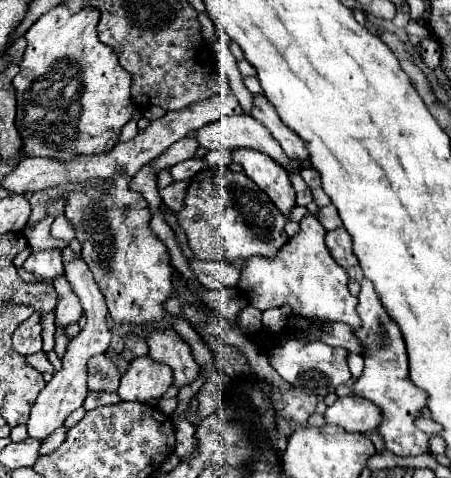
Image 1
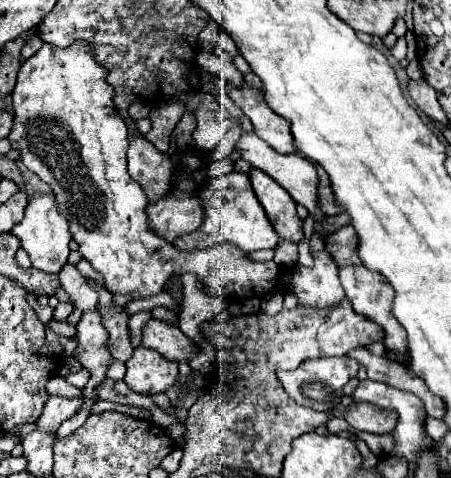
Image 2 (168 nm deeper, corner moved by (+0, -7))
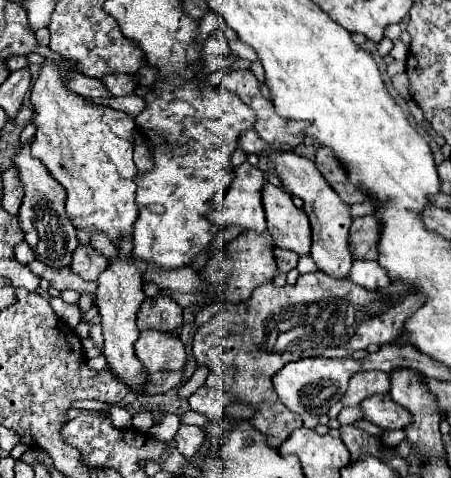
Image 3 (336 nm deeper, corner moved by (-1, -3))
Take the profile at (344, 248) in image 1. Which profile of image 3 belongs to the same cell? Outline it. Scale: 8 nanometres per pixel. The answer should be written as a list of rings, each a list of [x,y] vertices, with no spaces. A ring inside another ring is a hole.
[[[366,215],[354,219],[350,227],[350,251],[354,259],[378,259],[380,223],[376,217]]]

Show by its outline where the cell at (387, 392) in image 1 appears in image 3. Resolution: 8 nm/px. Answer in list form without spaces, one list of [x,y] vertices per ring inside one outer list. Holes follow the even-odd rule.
[[[364,259],[354,261],[352,271],[350,271],[350,279],[366,289],[380,289],[390,283],[388,273],[382,271],[378,261],[364,261]]]

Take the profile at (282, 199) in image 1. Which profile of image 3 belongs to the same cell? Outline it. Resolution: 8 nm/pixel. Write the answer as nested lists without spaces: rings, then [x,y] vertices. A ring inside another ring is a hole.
[[[266,183],[262,191],[262,203],[268,221],[268,233],[276,247],[296,251],[298,255],[310,255],[310,223],[304,209],[292,203],[290,193],[272,183]]]

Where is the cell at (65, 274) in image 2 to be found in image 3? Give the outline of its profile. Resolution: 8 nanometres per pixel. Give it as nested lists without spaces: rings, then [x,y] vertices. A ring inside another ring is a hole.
[[[78,245],[78,249],[74,251],[74,257],[72,257],[72,265],[70,269],[80,275],[82,279],[88,279],[88,281],[94,281],[98,279],[98,275],[108,267],[108,259],[98,253],[92,245]]]

